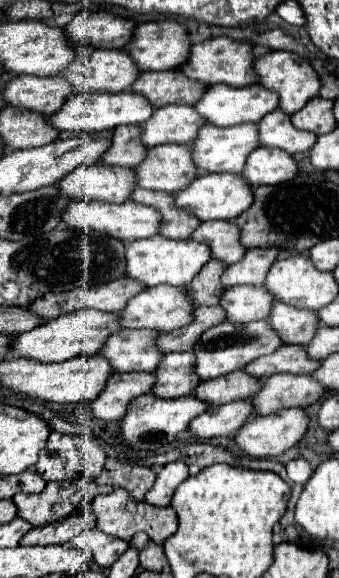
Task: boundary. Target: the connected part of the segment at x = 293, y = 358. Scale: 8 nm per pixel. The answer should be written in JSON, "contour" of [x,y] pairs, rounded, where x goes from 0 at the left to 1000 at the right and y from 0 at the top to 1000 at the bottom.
{"contour":[[[841,595],[823,606],[811,606],[805,612],[770,616],[752,626],[729,630],[723,644],[735,644],[740,651],[776,654],[776,651],[805,651],[823,644],[858,644],[858,647],[917,647],[929,644],[929,637],[941,637],[941,630],[917,623],[906,616],[900,599],[882,595]]]}

